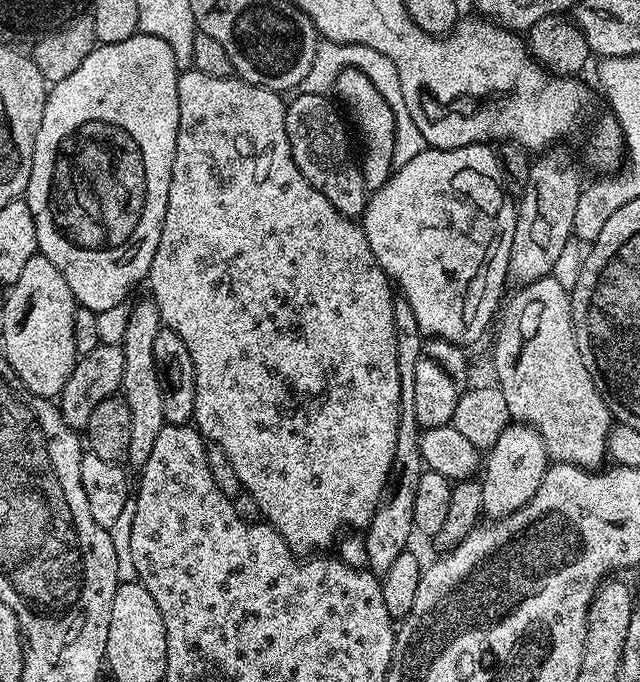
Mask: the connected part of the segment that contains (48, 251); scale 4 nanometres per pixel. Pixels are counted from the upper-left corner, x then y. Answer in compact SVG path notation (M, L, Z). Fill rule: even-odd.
M137 31L136 35L126 38L126 42L113 44L97 43L96 49L87 56L74 70L74 74L62 78L62 82L51 85L46 98L46 110L42 114L42 126L38 126L38 138L34 142L34 162L30 170L30 182L26 199L30 206L30 214L34 214L34 226L38 234L39 255L50 258L54 266L66 278L66 286L74 294L77 305L89 308L91 312L110 310L110 306L125 303L128 295L136 287L143 285L148 279L150 262L154 258L154 250L158 250L158 238L162 234L162 222L166 218L166 202L170 194L170 178L174 166L174 150L178 138L178 78L180 72L174 62L174 50L162 38L154 38L150 34Z

